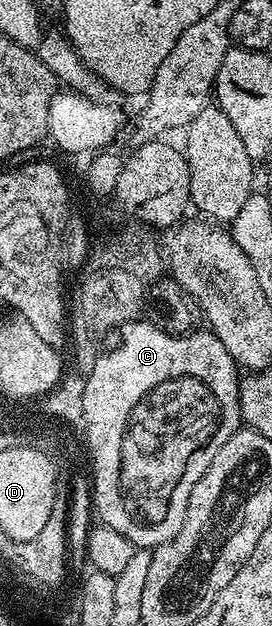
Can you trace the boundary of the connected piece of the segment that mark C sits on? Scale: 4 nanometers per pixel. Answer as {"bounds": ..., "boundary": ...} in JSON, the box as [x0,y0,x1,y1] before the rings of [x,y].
{"bounds":[116,322,241,442],"boundary":[[[130,322],[120,329],[121,341],[116,341],[117,348],[117,441],[123,442],[125,428],[129,425],[129,416],[135,410],[135,406],[151,391],[159,382],[175,380],[182,376],[194,376],[213,389],[215,398],[221,407],[221,413],[226,422],[241,420],[241,380],[237,371],[239,365],[231,354],[227,354],[227,346],[219,342],[216,332],[212,330],[194,330],[188,334],[170,334],[166,329],[156,323],[141,324],[142,322]]]}

